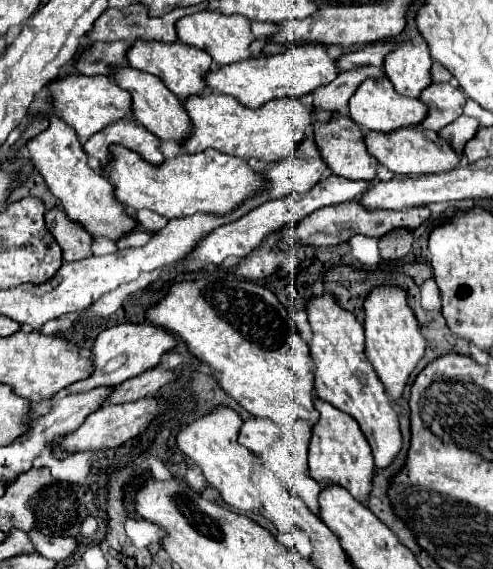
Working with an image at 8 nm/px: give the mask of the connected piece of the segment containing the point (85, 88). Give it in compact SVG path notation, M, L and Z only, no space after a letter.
M77 75L77 77L61 77L55 79L51 85L47 85L51 97L53 97L53 107L57 109L59 117L71 125L77 135L91 137L103 127L117 123L121 119L131 119L131 95L121 89L113 79L97 75L97 77L87 77L87 75Z

